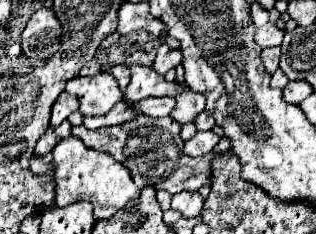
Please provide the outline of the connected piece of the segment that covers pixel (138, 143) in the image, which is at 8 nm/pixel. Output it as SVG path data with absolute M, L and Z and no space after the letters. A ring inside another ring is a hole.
M137 116L125 124L105 126L97 130L87 130L85 126L73 126L71 134L77 136L87 148L107 152L115 160L119 160L131 172L131 178L139 188L153 186L157 190L167 190L171 194L183 190L199 190L205 184L211 184L211 160L223 154L205 154L199 158L189 158L183 154L183 140L179 136L179 122L171 116L167 118L151 118ZM123 152L133 152L129 158L123 158Z

